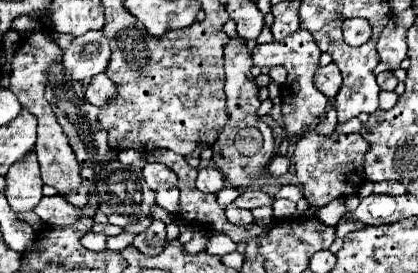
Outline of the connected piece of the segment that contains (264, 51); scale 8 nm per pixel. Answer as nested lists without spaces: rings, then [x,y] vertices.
[[[298,29],[296,33],[292,33],[290,37],[282,39],[282,41],[272,41],[266,45],[256,45],[252,51],[252,59],[254,65],[258,67],[274,67],[274,65],[282,65],[288,73],[286,83],[280,87],[282,89],[282,113],[284,113],[284,121],[286,121],[286,135],[290,137],[300,137],[304,131],[316,127],[326,113],[328,107],[328,99],[314,87],[312,77],[318,69],[318,59],[320,59],[320,49],[314,43],[312,35],[308,31]]]

